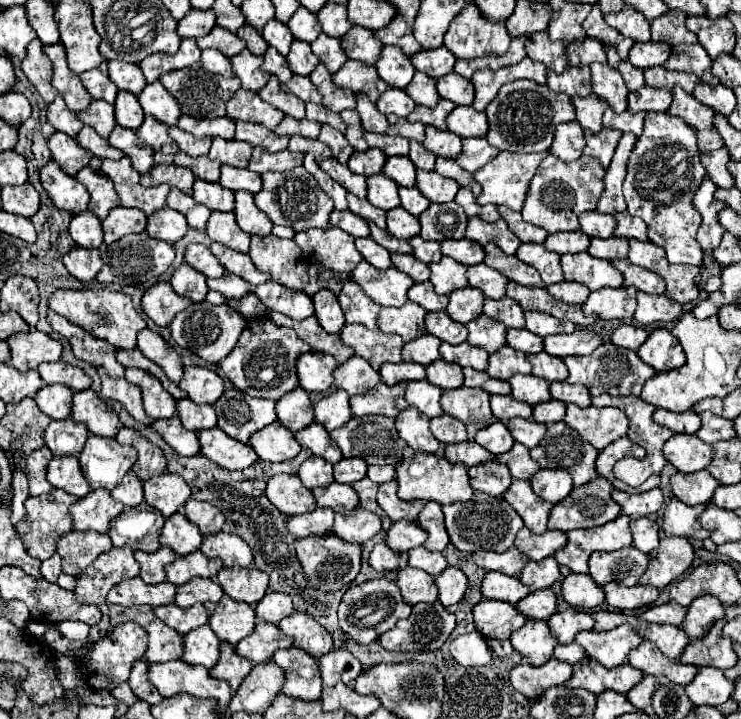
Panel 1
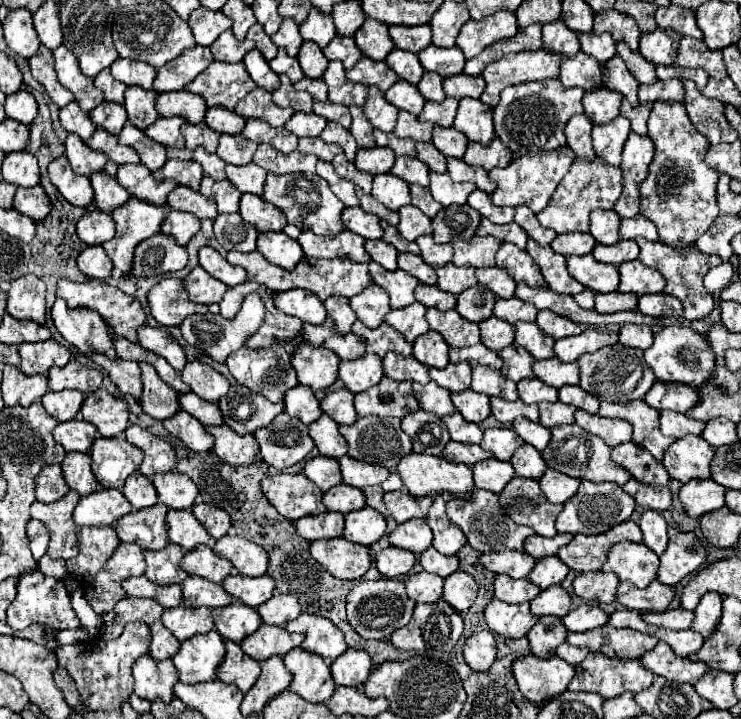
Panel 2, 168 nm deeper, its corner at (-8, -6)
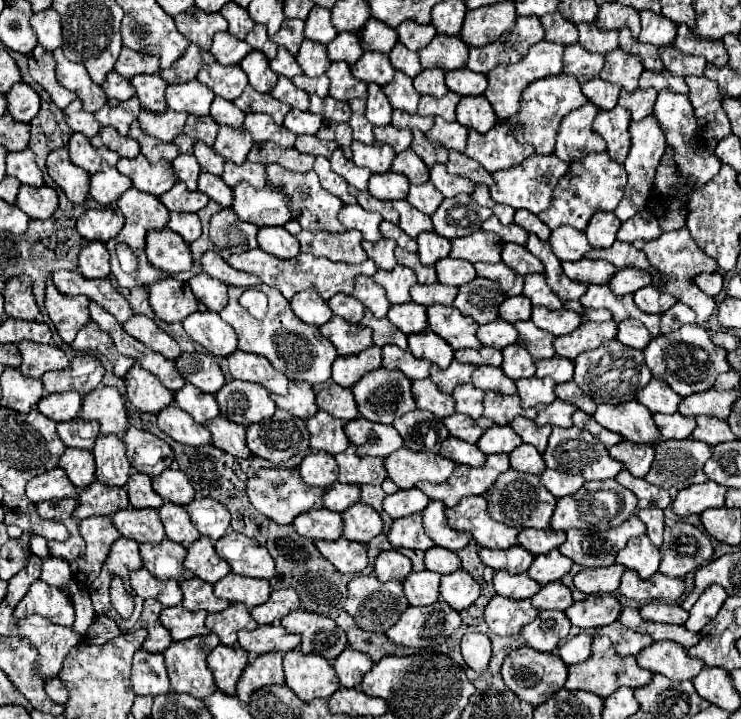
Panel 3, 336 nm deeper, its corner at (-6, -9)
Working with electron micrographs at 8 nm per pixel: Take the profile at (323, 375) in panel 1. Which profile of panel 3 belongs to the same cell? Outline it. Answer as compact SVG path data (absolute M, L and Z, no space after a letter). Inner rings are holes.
M260 284L258 288L268 296L268 312L262 320L252 318L238 304L238 298L244 292L244 288L228 288L230 302L220 312L220 316L222 316L222 320L226 320L236 330L238 348L244 350L244 352L254 352L254 354L268 358L268 362L278 372L282 372L288 380L302 380L302 382L308 382L308 384L326 382L330 378L330 366L332 366L334 358L338 356L338 352L334 350L334 344L320 334L318 326L310 326L310 324L300 322L296 318L296 314L292 312L290 302L286 298L282 298L280 290L266 286L266 284Z

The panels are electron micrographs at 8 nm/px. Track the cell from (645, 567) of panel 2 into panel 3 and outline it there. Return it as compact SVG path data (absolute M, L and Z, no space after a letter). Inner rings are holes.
M644 534L640 538L634 538L626 544L624 550L618 552L616 562L622 566L628 566L638 572L642 580L654 576L660 566L660 550L650 542L650 538Z

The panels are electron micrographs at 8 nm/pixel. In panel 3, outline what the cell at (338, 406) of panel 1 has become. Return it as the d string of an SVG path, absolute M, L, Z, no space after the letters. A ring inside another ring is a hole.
M330 384L328 388L324 388L316 394L316 404L320 410L324 410L324 412L328 412L334 418L340 418L344 422L358 418L358 408L356 408L354 394L350 388Z

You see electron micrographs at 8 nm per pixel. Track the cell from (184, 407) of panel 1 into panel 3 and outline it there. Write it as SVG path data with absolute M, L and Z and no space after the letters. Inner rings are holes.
M190 382L184 384L182 390L178 390L174 394L176 404L186 410L198 424L206 424L212 418L216 418L220 414L218 404L214 400L212 394L202 394L196 386L192 386Z

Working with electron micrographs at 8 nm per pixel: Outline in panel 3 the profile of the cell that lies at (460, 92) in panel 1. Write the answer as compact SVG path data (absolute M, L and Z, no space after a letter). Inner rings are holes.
M460 68L446 72L446 84L452 92L460 96L480 96L486 90L488 78L486 74L472 72L470 68Z

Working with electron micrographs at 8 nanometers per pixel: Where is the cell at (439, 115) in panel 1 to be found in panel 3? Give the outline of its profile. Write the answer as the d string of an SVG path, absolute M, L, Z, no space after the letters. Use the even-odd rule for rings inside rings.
M448 92L444 98L434 98L434 96L422 96L418 104L418 114L420 116L442 116L444 120L452 122L456 116L456 104L460 96L456 92Z

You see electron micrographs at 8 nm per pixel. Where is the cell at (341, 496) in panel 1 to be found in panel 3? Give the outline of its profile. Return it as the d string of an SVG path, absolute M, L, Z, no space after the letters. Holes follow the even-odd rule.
M334 482L330 488L324 490L324 508L334 510L334 512L344 512L348 506L360 500L360 488L356 484L342 484Z

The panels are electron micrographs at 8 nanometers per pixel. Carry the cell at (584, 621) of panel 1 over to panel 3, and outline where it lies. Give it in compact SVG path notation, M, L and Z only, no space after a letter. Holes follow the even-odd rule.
M602 594L602 596L586 596L584 600L574 602L566 610L566 616L574 626L588 630L588 628L600 628L612 624L614 620L620 618L622 610L624 606L616 600L616 596Z

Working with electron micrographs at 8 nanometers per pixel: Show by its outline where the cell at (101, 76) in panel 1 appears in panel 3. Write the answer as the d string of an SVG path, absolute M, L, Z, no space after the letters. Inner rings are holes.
M110 72L106 82L102 84L102 88L106 90L108 98L114 98L114 100L128 100L128 98L132 98L136 94L132 82L128 78L120 76L118 72Z

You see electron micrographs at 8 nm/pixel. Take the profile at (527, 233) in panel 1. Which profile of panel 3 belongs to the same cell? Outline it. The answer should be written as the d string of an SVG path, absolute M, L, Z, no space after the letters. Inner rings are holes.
M516 210L514 222L516 222L518 226L522 226L524 230L534 232L534 234L536 234L538 238L542 238L542 240L548 240L548 236L550 236L550 228L548 228L538 216L530 214L530 210Z

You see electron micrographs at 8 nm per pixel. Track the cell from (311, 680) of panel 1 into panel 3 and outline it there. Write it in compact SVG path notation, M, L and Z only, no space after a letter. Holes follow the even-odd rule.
M290 650L284 656L284 674L286 684L304 702L314 698L330 698L336 688L340 688L332 664L320 654L302 654L300 650Z

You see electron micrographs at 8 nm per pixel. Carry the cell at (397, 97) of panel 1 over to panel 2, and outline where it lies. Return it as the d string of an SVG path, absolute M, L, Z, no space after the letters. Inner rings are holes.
M398 81L394 83L386 93L384 93L386 101L392 103L394 107L398 109L404 109L412 115L420 115L422 107L424 107L424 97L416 91L416 87L412 87L410 83L404 83L404 81Z

